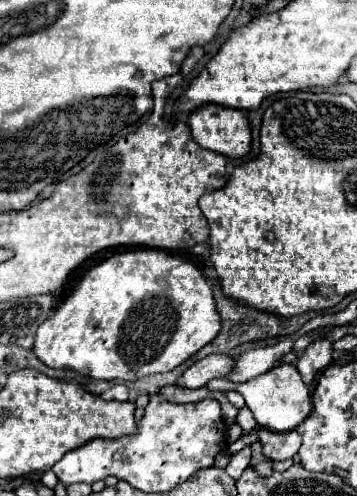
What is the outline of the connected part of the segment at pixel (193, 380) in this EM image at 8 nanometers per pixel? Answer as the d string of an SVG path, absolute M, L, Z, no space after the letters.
M210 355L206 359L196 361L190 369L186 369L176 379L176 385L184 387L184 389L206 387L206 383L210 379L216 379L216 377L226 379L232 371L232 365L234 365L234 359L230 355Z

